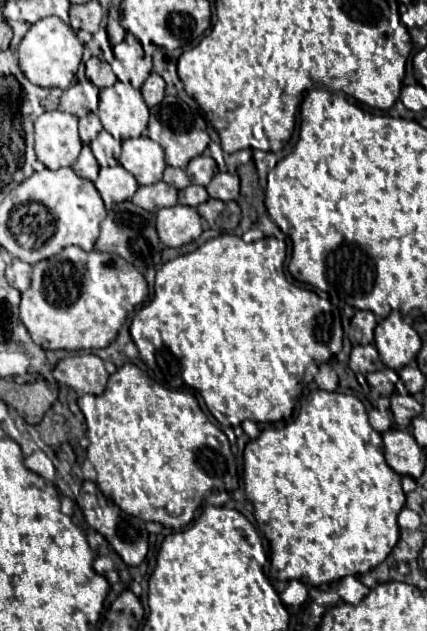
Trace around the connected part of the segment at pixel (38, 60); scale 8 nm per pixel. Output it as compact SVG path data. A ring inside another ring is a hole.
M45 17L31 25L31 29L23 37L17 51L19 51L19 67L31 83L35 83L39 87L65 89L65 87L69 87L69 83L73 81L73 77L79 69L83 45L79 43L73 29L67 23L63 23L59 17Z

